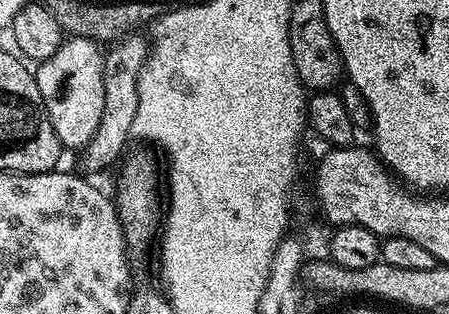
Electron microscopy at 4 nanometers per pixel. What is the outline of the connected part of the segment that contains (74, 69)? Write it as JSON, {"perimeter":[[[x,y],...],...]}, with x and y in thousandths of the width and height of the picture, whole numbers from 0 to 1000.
{"perimeter":[[[156,115],[138,127],[131,162],[80,210],[82,274],[100,318],[100,350],[122,404],[122,430],[147,478],[178,481],[216,424],[220,379],[229,379],[229,213],[234,169],[227,146],[198,118]]]}

